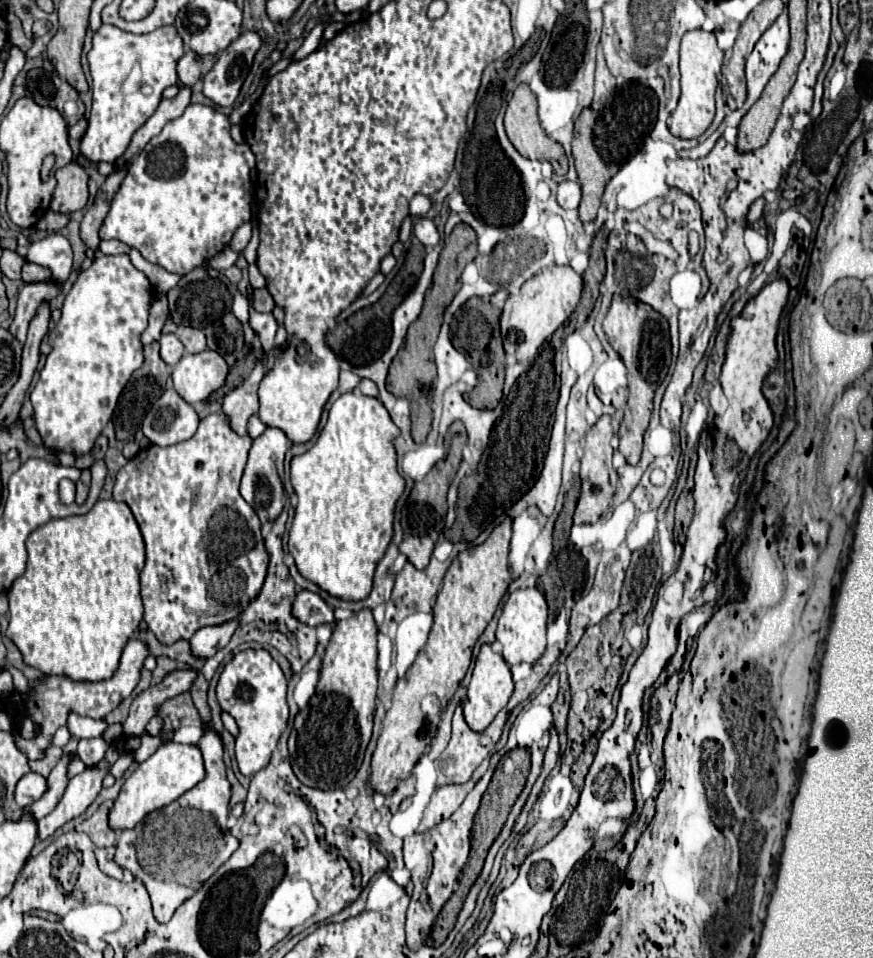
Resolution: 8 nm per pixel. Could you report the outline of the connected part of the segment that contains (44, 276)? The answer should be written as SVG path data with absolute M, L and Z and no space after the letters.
M26 262L22 268L22 280L24 282L50 281L51 278L50 270L38 264Z

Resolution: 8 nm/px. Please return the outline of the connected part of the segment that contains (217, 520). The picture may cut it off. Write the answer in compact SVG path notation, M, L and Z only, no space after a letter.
M214 413L200 421L192 439L170 447L150 445L128 459L116 475L114 499L132 509L146 543L146 565L140 575L144 621L164 645L190 639L200 627L236 619L264 583L268 553L260 535L260 521L238 491L250 447L248 435L236 435L226 415Z

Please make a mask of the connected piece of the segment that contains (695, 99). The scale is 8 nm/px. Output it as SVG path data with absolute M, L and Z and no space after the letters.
M694 29L686 31L680 43L680 73L682 73L682 95L678 107L670 117L670 131L680 139L698 139L714 119L714 93L718 87L718 71L722 69L724 51L716 43L716 35Z

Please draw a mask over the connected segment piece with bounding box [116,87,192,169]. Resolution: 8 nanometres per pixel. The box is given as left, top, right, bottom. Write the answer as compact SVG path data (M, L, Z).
M182 87L180 93L174 99L162 99L160 107L156 109L156 113L148 119L148 123L144 123L144 127L140 127L140 131L136 131L136 139L132 139L132 147L128 147L124 159L116 161L116 169L124 163L124 161L132 161L142 149L144 145L162 131L162 127L180 117L186 109L186 105L190 105L190 97L192 97L192 87Z

